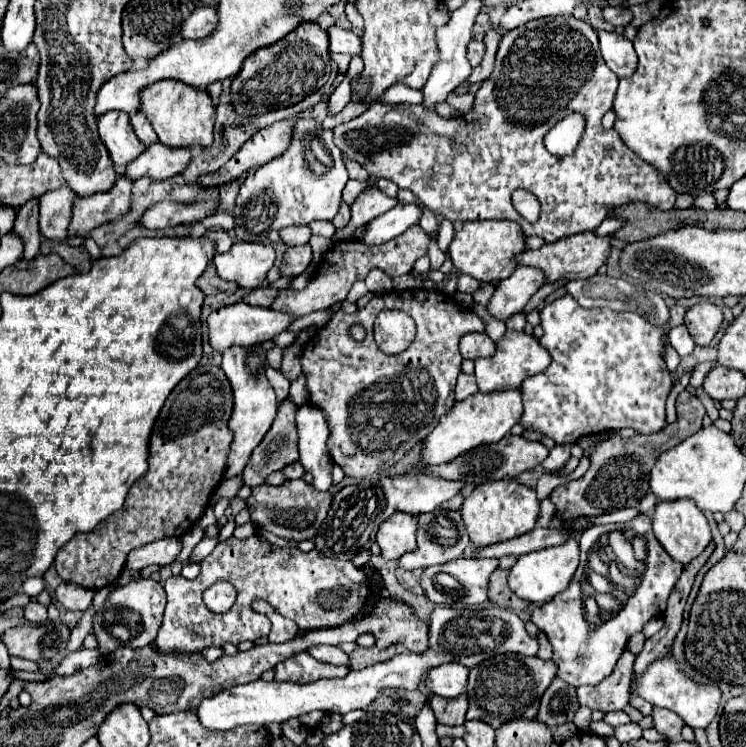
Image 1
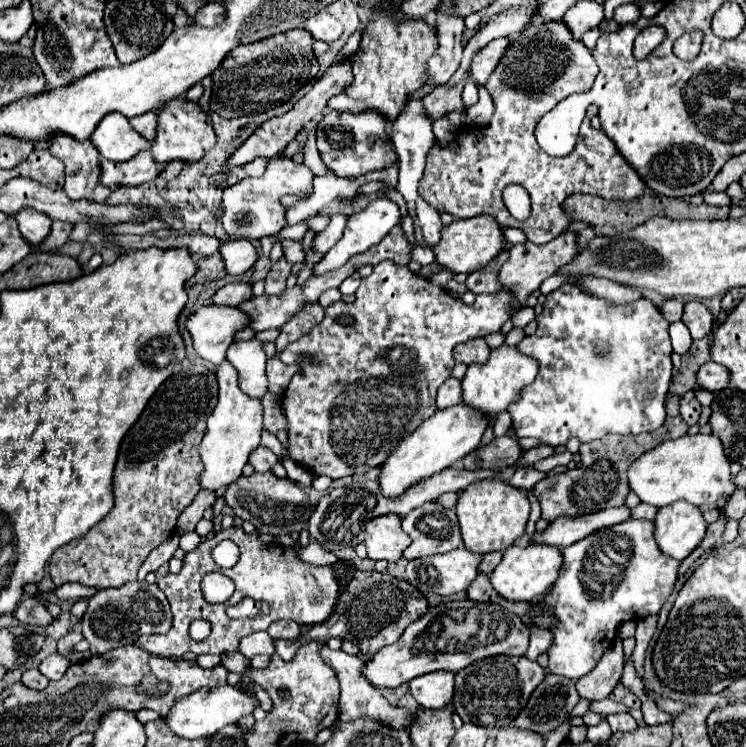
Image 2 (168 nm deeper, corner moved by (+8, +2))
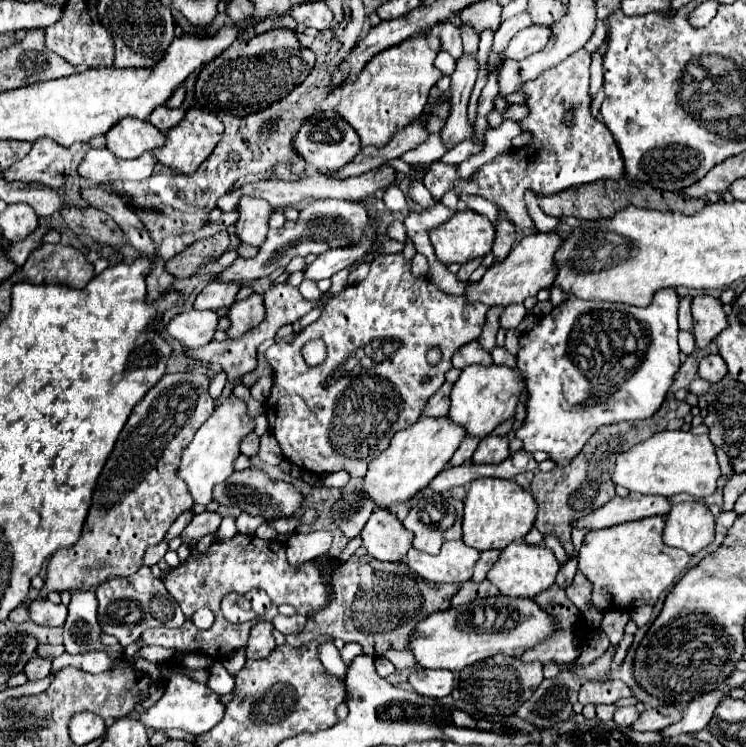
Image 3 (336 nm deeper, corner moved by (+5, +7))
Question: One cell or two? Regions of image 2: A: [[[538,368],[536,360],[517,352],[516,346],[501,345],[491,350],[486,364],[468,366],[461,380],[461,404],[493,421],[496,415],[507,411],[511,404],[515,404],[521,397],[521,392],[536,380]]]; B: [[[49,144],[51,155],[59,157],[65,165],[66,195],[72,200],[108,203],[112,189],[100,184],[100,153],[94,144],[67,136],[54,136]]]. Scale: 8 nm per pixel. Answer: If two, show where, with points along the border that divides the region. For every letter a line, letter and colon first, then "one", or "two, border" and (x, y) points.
A: one
B: one

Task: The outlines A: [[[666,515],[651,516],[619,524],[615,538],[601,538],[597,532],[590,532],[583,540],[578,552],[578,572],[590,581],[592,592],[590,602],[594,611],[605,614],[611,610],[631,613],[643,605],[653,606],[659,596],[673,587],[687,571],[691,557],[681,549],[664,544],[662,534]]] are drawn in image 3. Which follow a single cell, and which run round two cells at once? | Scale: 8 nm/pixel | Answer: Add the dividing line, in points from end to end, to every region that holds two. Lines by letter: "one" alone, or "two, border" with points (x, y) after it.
A: one

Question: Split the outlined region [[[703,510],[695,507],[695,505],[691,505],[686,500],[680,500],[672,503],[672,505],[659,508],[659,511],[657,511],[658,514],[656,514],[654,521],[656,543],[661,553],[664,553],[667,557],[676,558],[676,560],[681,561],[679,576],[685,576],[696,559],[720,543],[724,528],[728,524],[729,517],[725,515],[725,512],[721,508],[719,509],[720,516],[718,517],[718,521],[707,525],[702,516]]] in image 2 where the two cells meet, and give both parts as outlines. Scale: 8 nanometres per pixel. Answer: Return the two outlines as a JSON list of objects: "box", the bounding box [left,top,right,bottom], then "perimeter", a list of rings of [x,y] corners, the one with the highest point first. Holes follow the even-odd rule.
[{"box":[655,500,707,561],"perimeter":[[[680,500],[659,508],[655,518],[655,540],[660,548],[660,552],[667,557],[676,558],[678,561],[684,561],[693,551],[698,548],[700,542],[704,540],[707,524],[704,519],[703,510],[691,505],[686,500]]]},{"box":[679,508,729,576],"perimeter":[[[722,508],[719,510],[720,516],[718,517],[718,521],[714,521],[713,523],[710,523],[710,525],[707,525],[704,540],[700,542],[698,548],[696,548],[687,559],[684,559],[684,561],[681,562],[679,576],[685,576],[686,572],[690,570],[691,565],[694,564],[696,559],[700,558],[705,552],[712,550],[718,543],[720,543],[722,533],[724,532],[724,528],[726,528],[726,524],[728,524],[729,517],[725,515]]]}]

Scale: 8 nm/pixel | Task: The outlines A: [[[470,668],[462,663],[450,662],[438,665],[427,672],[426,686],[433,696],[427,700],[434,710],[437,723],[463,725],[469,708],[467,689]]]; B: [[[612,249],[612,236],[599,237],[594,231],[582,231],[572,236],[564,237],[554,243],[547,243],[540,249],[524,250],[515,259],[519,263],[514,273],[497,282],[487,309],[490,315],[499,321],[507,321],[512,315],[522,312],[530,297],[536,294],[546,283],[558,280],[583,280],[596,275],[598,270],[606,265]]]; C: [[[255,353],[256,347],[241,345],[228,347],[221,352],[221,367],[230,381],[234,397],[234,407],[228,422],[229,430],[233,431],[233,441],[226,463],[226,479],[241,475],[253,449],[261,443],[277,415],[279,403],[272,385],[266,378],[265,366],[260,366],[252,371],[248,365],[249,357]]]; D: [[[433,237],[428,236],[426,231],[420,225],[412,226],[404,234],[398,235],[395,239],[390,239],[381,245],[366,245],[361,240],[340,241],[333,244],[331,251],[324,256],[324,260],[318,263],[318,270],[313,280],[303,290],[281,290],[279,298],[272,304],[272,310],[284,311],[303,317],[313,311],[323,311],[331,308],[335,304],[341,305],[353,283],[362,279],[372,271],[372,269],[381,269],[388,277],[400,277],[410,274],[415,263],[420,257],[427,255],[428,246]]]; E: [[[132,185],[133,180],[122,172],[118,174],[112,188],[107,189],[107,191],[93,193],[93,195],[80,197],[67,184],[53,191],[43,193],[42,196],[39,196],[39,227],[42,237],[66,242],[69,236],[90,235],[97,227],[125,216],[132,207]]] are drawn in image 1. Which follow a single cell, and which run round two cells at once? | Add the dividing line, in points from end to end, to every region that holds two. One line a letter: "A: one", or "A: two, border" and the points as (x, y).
A: two, border (464, 692), (462, 691), (453, 697), (433, 694)
B: two, border (519, 265), (536, 266), (542, 272), (547, 282)
C: one
D: one
E: two, border (78, 196), (74, 201), (71, 219), (68, 223), (68, 236)

